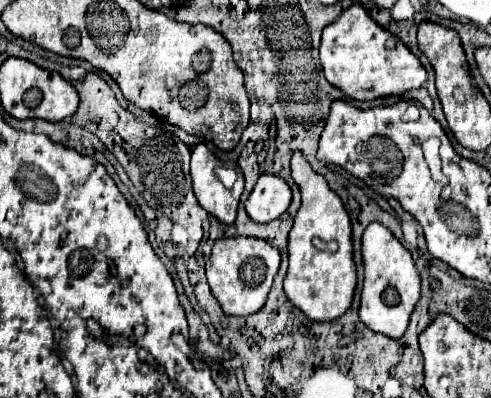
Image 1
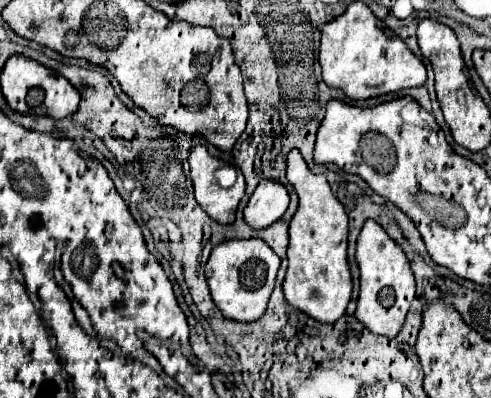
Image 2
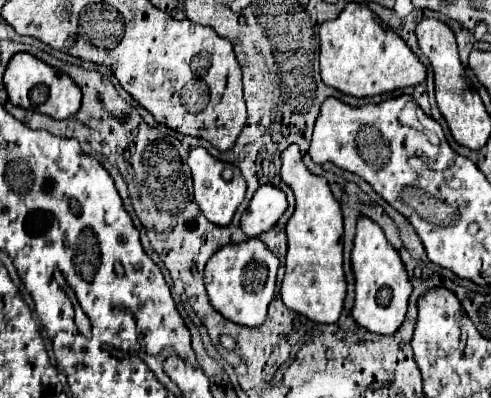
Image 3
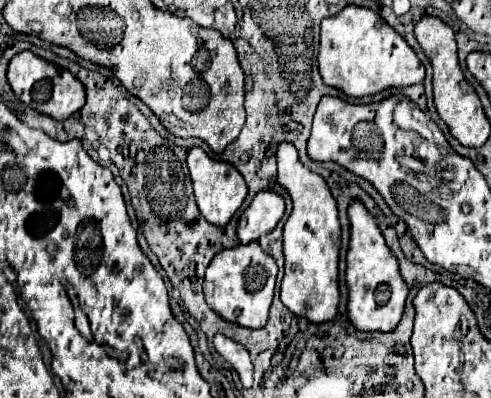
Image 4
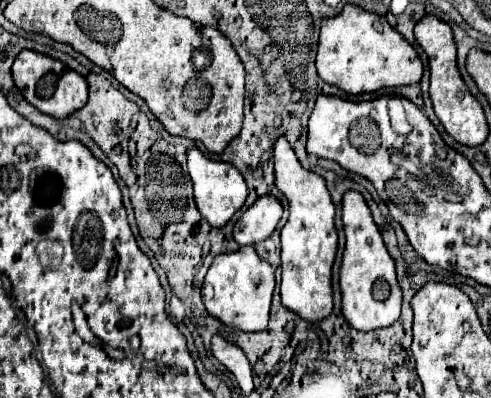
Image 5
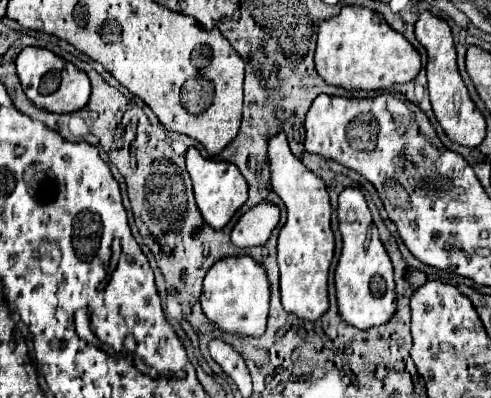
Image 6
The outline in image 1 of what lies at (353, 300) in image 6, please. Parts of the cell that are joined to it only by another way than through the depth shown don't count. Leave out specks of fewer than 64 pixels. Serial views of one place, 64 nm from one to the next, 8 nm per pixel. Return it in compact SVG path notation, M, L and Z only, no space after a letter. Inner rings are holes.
M370 222L362 236L362 262L364 286L358 316L372 332L384 334L388 338L400 338L408 326L412 308L420 298L420 278L414 268L412 256L388 228L378 222Z

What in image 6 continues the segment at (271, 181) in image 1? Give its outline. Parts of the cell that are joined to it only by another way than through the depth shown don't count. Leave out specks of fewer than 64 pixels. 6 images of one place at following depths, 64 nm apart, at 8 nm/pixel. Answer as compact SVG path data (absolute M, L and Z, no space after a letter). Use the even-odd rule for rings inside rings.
M264 202L256 208L250 208L246 214L240 216L232 230L232 244L238 248L262 246L270 238L272 230L280 220L280 208Z

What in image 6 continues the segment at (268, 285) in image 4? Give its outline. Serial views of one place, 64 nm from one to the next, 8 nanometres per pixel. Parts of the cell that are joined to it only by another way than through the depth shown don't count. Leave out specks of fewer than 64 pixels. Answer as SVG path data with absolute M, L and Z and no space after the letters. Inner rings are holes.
M230 256L218 260L204 278L204 290L200 296L202 310L206 318L228 334L238 336L260 336L266 330L268 318L268 298L270 286L266 278L266 270L256 264L250 256Z

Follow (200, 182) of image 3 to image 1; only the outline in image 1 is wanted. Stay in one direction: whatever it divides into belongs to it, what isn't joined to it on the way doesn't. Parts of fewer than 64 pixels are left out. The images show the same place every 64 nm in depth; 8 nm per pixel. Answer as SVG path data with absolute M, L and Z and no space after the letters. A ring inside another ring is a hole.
M198 144L192 150L190 176L194 184L194 194L200 206L218 218L222 224L232 224L236 220L238 202L244 190L244 176L238 174L238 180L228 190L214 178L214 168L220 160L206 148L206 144Z

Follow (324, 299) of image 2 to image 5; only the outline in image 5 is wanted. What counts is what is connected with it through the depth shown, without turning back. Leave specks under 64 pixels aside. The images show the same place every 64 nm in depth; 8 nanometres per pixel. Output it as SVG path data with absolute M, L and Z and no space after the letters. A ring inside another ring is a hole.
M280 136L274 144L276 188L288 198L290 218L282 228L282 304L308 322L318 322L332 312L332 264L338 248L334 230L334 204L322 176L306 170L286 138Z

